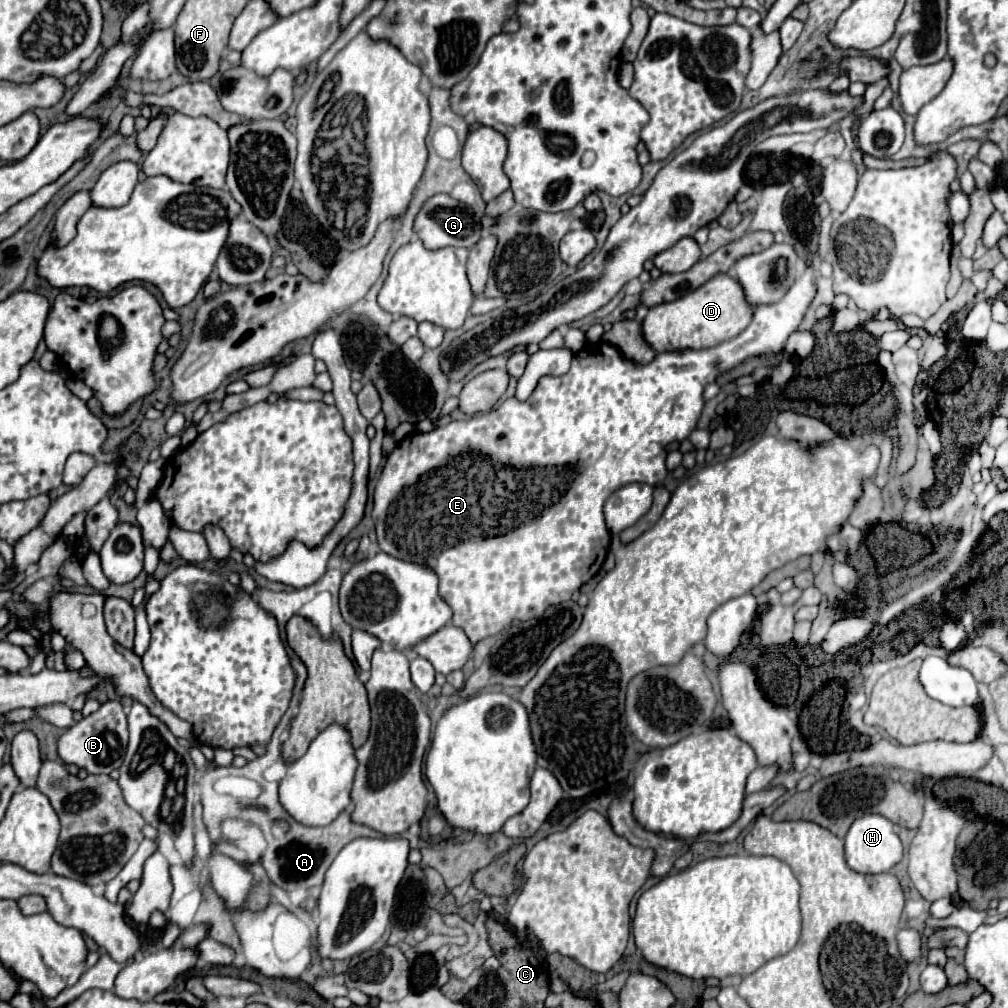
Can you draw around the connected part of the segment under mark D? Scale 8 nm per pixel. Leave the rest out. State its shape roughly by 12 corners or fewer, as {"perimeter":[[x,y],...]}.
{"perimeter":[[719,274],[649,308],[655,352],[703,350],[747,328],[753,308]]}

